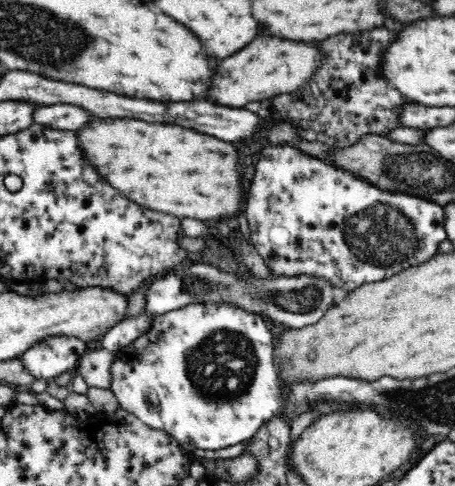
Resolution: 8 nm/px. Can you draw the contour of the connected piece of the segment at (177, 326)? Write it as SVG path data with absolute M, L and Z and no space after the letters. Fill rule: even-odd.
M195 302L181 310L167 312L165 316L155 316L147 332L113 356L109 390L125 412L137 416L149 428L169 434L179 444L219 450L247 442L285 408L281 398L283 388L273 360L273 334L261 316L233 304Z

